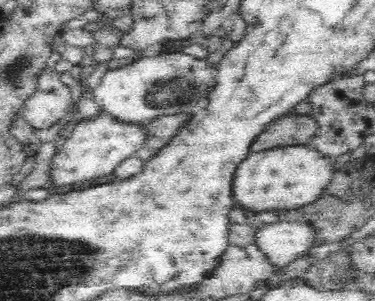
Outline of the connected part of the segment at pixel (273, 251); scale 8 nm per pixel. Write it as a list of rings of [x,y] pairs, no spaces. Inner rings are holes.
[[[278,222],[256,233],[256,244],[275,265],[283,267],[315,247],[319,234],[313,226],[300,222]]]

